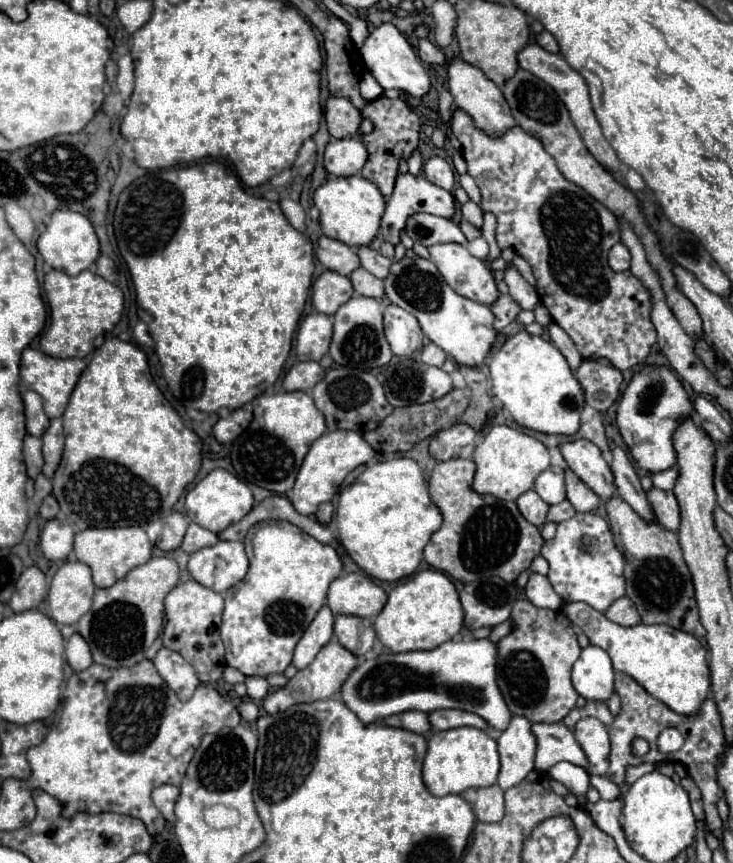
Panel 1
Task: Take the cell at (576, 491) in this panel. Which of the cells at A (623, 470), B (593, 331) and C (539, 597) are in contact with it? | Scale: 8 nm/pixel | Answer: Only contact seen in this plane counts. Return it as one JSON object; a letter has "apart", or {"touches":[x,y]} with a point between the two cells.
{"A":"apart","B":"apart","C":"apart"}

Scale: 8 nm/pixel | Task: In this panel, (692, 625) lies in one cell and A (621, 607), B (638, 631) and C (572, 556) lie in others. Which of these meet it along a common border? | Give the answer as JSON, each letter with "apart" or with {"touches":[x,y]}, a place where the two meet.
{"A":{"touches":[634,606]},"B":{"touches":[671,626]},"C":{"touches":[619,551]}}

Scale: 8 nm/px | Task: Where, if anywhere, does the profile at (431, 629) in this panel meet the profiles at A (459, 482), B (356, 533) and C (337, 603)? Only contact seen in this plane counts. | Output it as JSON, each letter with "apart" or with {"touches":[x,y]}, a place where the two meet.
{"A":{"touches":[443,572]},"B":{"touches":[407,577]},"C":{"touches":[383,606]}}

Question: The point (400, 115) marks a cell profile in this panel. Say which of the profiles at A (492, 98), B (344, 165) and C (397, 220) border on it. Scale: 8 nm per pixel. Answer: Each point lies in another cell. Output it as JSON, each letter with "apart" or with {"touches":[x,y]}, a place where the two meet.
{"A":"apart","B":{"touches":[365,151]},"C":{"touches":[393,186]}}

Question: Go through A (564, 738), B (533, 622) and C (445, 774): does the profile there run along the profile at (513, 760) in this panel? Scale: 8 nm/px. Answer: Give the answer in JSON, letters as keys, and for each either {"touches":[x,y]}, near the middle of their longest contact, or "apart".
{"A":{"touches":[536,745]},"B":{"touches":[524,716]},"C":{"touches":[499,759]}}

